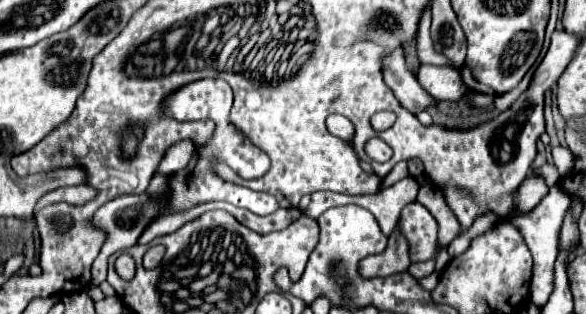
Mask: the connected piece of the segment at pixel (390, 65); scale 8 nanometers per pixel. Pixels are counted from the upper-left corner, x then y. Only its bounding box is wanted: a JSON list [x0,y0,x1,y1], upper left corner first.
[382,46,430,114]

